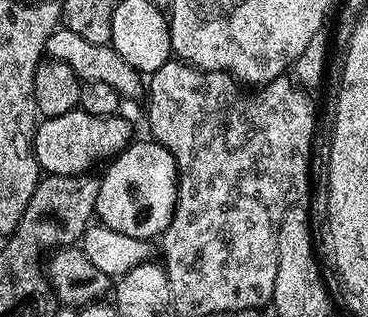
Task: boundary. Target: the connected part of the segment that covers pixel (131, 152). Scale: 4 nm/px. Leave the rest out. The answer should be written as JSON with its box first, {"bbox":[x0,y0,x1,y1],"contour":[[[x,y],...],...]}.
{"bbox":[95,141,179,239],"contour":[[[132,141],[110,159],[108,168],[99,178],[99,191],[95,205],[95,218],[102,225],[108,226],[113,232],[122,232],[124,236],[158,239],[167,230],[171,217],[175,211],[175,201],[179,195],[179,173],[175,167],[173,156],[157,141]]]}

